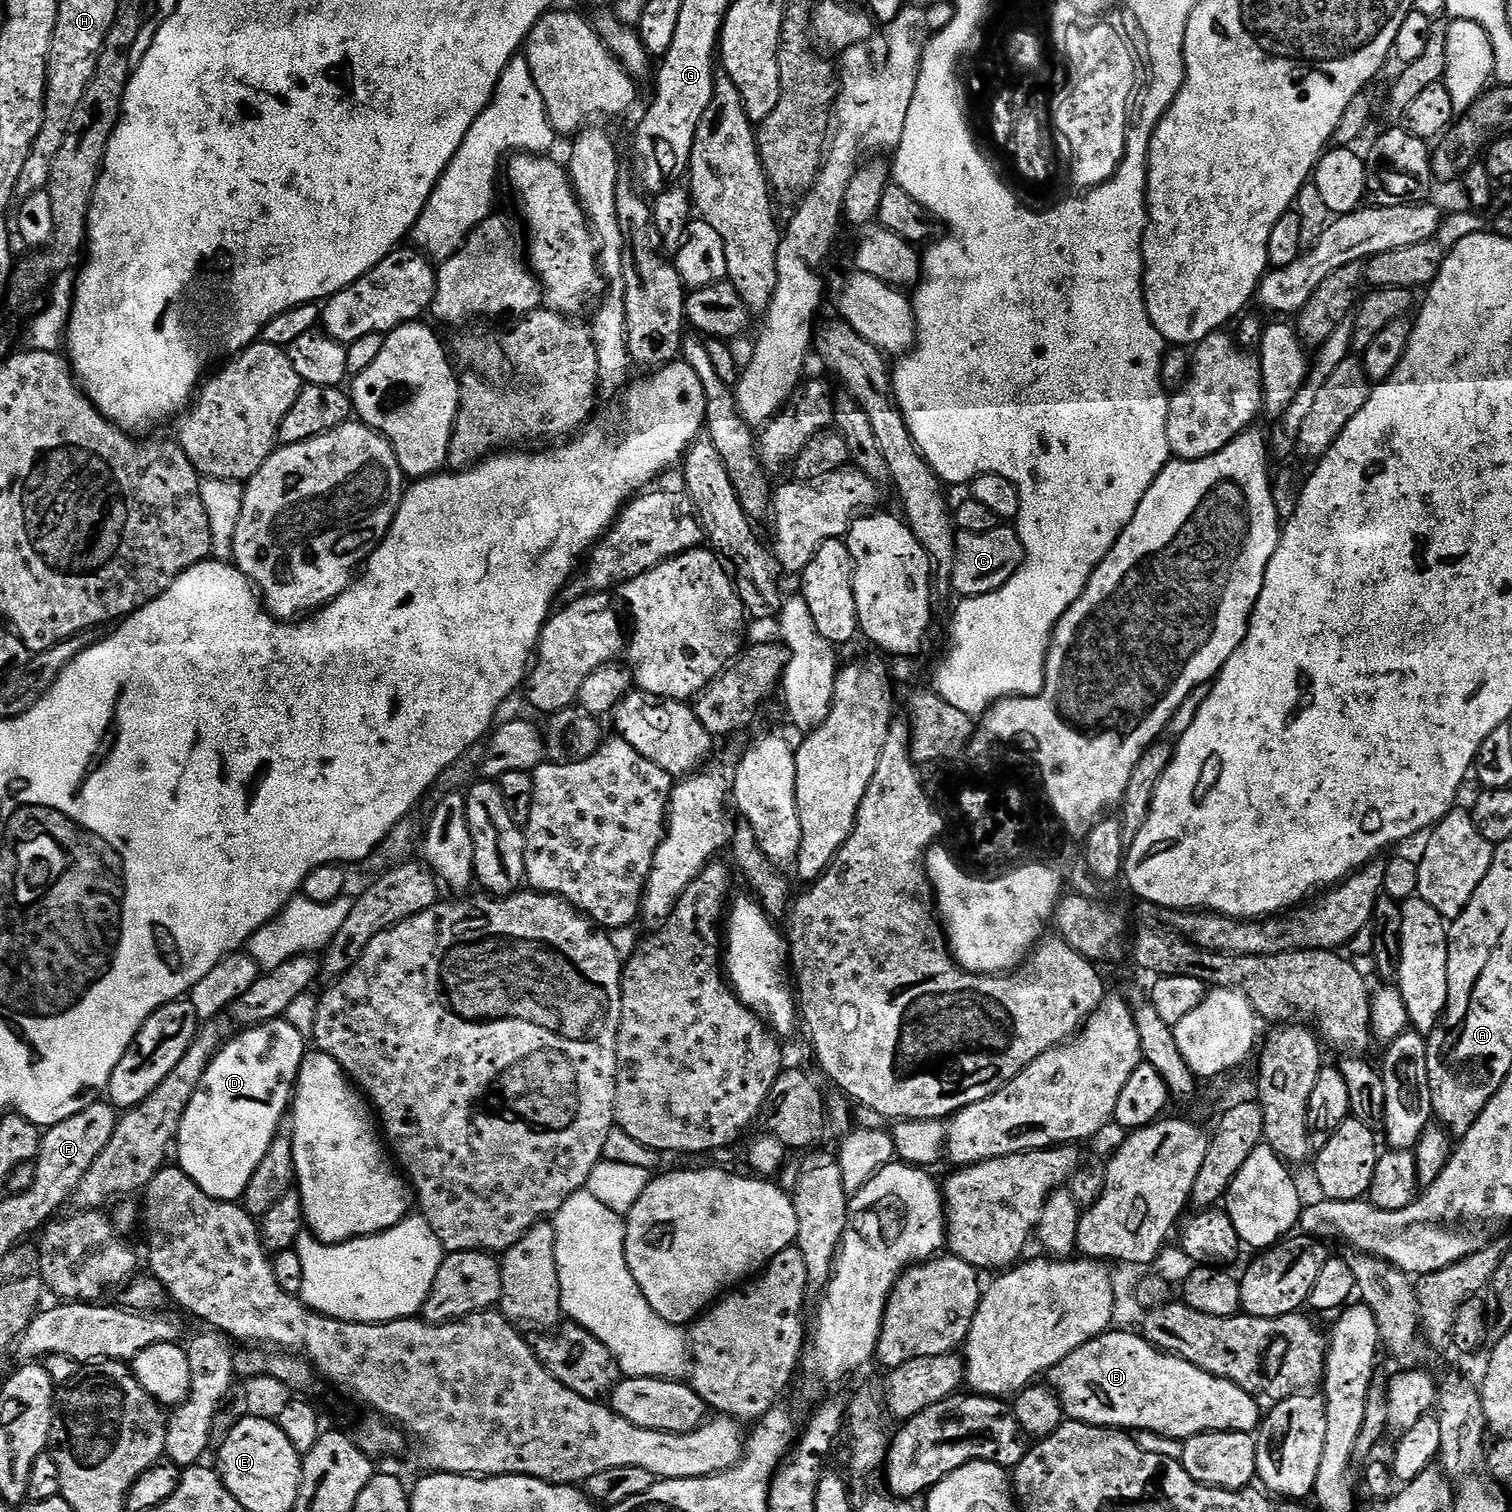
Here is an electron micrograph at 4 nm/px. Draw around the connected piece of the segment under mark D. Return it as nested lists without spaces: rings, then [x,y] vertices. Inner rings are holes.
[[[283,1018],[260,1024],[257,1028],[244,1028],[241,1033],[241,1036],[234,1037],[235,1035],[233,1035],[209,1062],[208,1069],[205,1070],[204,1077],[201,1078],[196,1093],[193,1094],[190,1102],[185,1106],[178,1133],[178,1143],[174,1148],[174,1156],[176,1152],[177,1158],[180,1159],[177,1160],[178,1166],[203,1192],[210,1194],[210,1198],[215,1200],[231,1200],[233,1202],[239,1201],[243,1197],[254,1170],[258,1170],[258,1162],[262,1162],[262,1158],[266,1155],[266,1150],[270,1150],[270,1142],[276,1137],[276,1131],[280,1129],[281,1123],[289,1111],[296,1087],[296,1079],[298,1078],[298,1070],[302,1066],[306,1051],[306,1045],[304,1045],[306,1044],[306,1037],[298,1034],[298,1030],[294,1030],[294,1026],[290,1026],[290,1022]]]

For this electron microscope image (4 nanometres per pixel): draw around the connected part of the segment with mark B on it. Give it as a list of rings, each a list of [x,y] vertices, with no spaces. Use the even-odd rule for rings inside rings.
[[[1109,1330],[1100,1336],[1095,1336],[1090,1342],[1078,1346],[1078,1350],[1074,1350],[1074,1354],[1066,1354],[1066,1358],[1062,1358],[1062,1362],[1058,1362],[1058,1366],[1054,1366],[1046,1373],[1046,1384],[1060,1399],[1060,1405],[1063,1406],[1064,1415],[1067,1419],[1077,1420],[1083,1424],[1093,1424],[1099,1428],[1119,1428],[1121,1430],[1135,1430],[1136,1432],[1153,1432],[1159,1436],[1183,1442],[1203,1432],[1246,1432],[1252,1434],[1259,1429],[1262,1423],[1262,1411],[1260,1412],[1261,1401],[1253,1396],[1252,1393],[1242,1390],[1242,1386],[1238,1386],[1226,1378],[1215,1376],[1198,1366],[1194,1366],[1190,1362],[1186,1362],[1181,1356],[1171,1356],[1169,1352],[1161,1352],[1150,1341],[1145,1340],[1143,1335],[1137,1334],[1132,1330]]]

